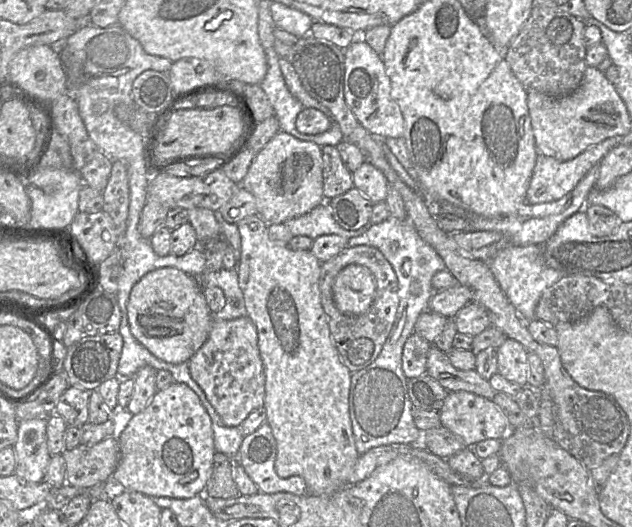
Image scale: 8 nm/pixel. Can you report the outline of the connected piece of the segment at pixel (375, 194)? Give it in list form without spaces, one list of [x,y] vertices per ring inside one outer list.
[[[365,160],[352,173],[353,185],[373,204],[386,201],[388,182],[383,173]]]

